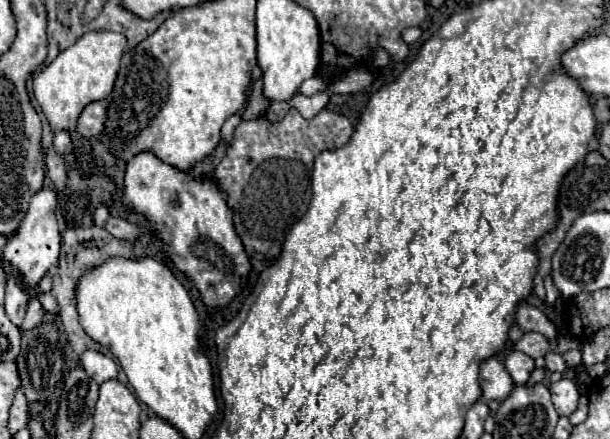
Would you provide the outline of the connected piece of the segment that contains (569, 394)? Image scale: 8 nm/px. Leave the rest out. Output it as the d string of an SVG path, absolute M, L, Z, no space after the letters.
M561 379L557 383L551 383L549 391L551 391L551 399L553 399L553 405L559 415L569 417L577 409L579 391L571 379Z

